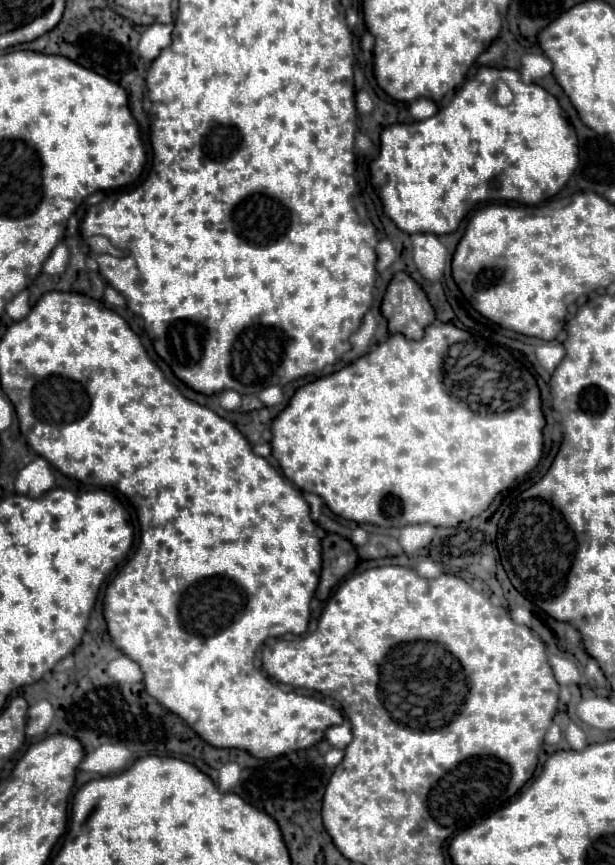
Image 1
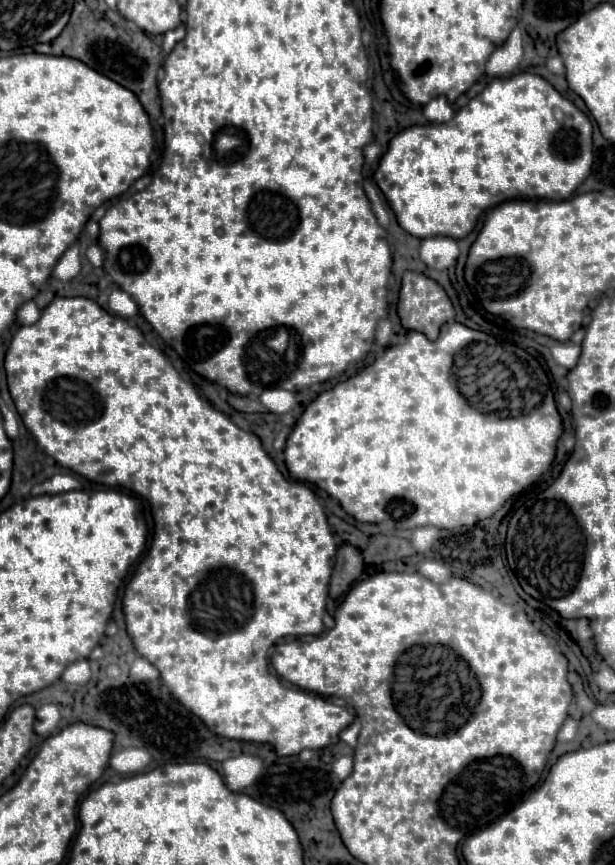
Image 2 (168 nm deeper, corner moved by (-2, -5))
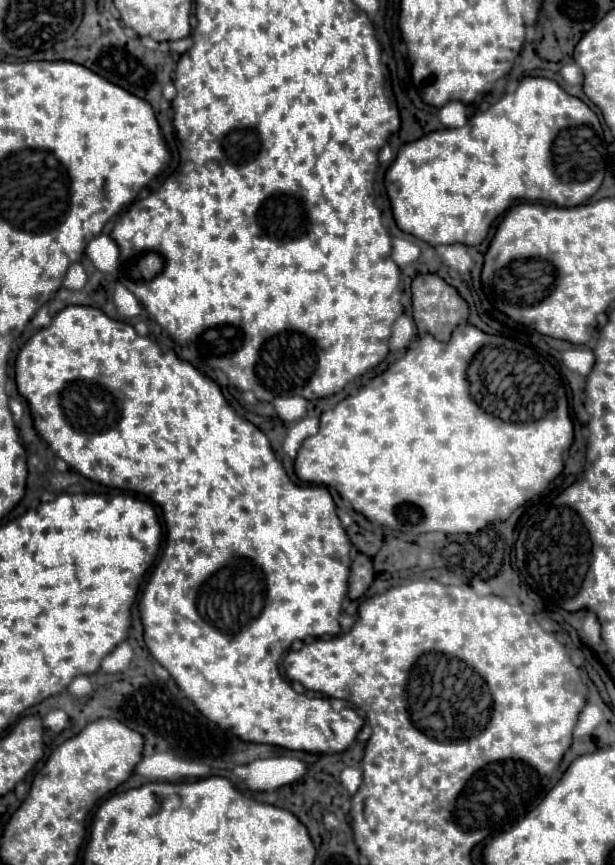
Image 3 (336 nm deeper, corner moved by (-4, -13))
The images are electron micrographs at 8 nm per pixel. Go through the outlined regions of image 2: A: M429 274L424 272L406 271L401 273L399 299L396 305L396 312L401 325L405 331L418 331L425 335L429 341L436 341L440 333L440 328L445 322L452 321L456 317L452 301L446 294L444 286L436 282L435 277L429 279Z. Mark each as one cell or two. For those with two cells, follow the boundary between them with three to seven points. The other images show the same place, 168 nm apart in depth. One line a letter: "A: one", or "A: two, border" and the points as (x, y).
A: one

